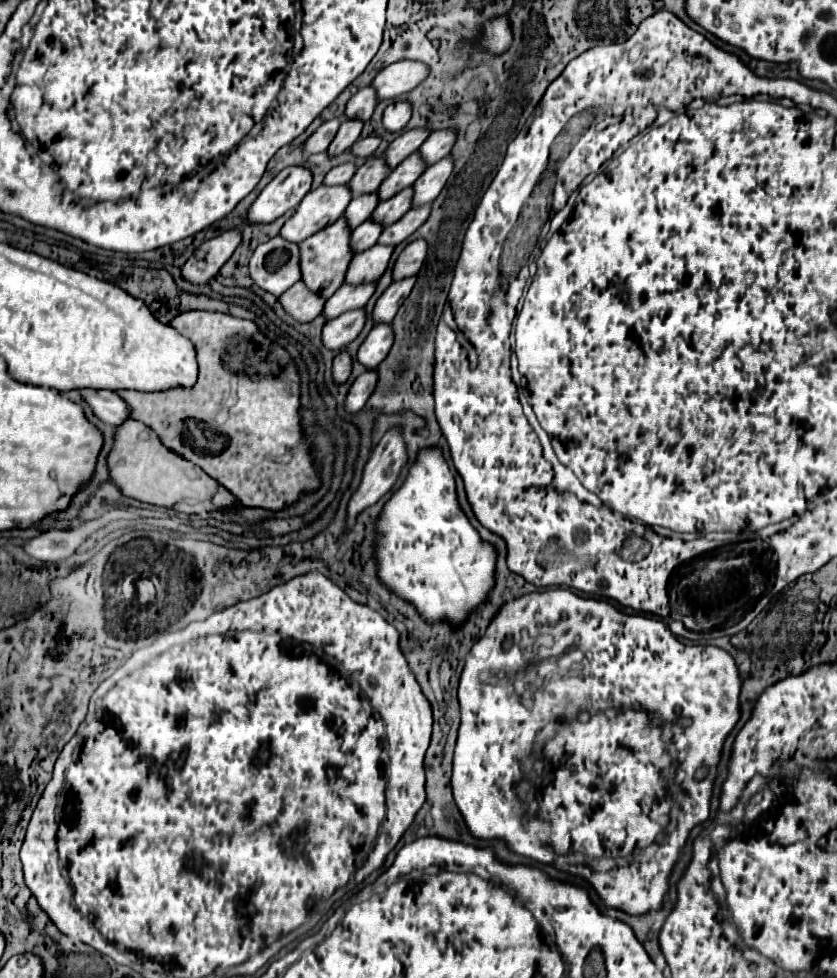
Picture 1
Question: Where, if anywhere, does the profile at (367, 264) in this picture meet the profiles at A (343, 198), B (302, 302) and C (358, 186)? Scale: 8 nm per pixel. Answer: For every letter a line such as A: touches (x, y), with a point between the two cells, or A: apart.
A: apart
B: apart
C: apart

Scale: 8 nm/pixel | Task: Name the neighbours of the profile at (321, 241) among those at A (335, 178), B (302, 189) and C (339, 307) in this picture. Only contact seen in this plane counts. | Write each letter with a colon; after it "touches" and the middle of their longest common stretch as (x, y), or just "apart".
A: apart
B: apart
C: touches (335, 291)

